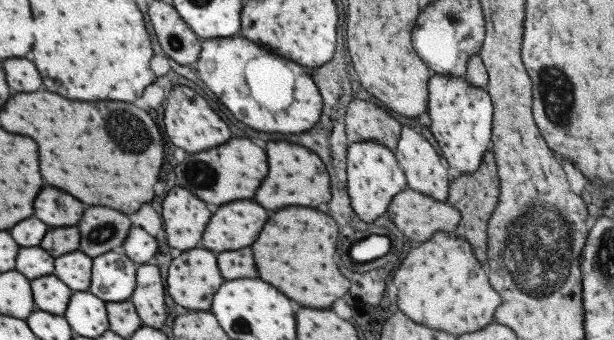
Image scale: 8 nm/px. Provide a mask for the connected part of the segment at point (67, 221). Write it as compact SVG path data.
M41 188L33 202L33 216L47 226L73 226L81 218L83 204L73 196L55 190L55 188Z

